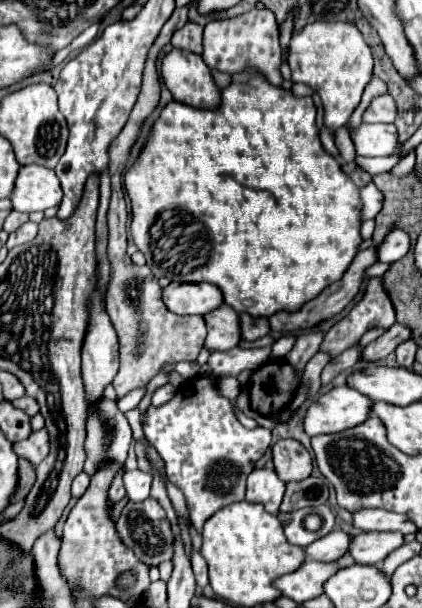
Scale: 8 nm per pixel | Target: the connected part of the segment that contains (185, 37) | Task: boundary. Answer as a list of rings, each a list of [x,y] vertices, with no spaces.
[[[187,21],[181,29],[177,29],[171,37],[171,45],[177,49],[187,49],[193,51],[197,55],[201,55],[201,35],[203,35],[203,27],[199,23]]]

